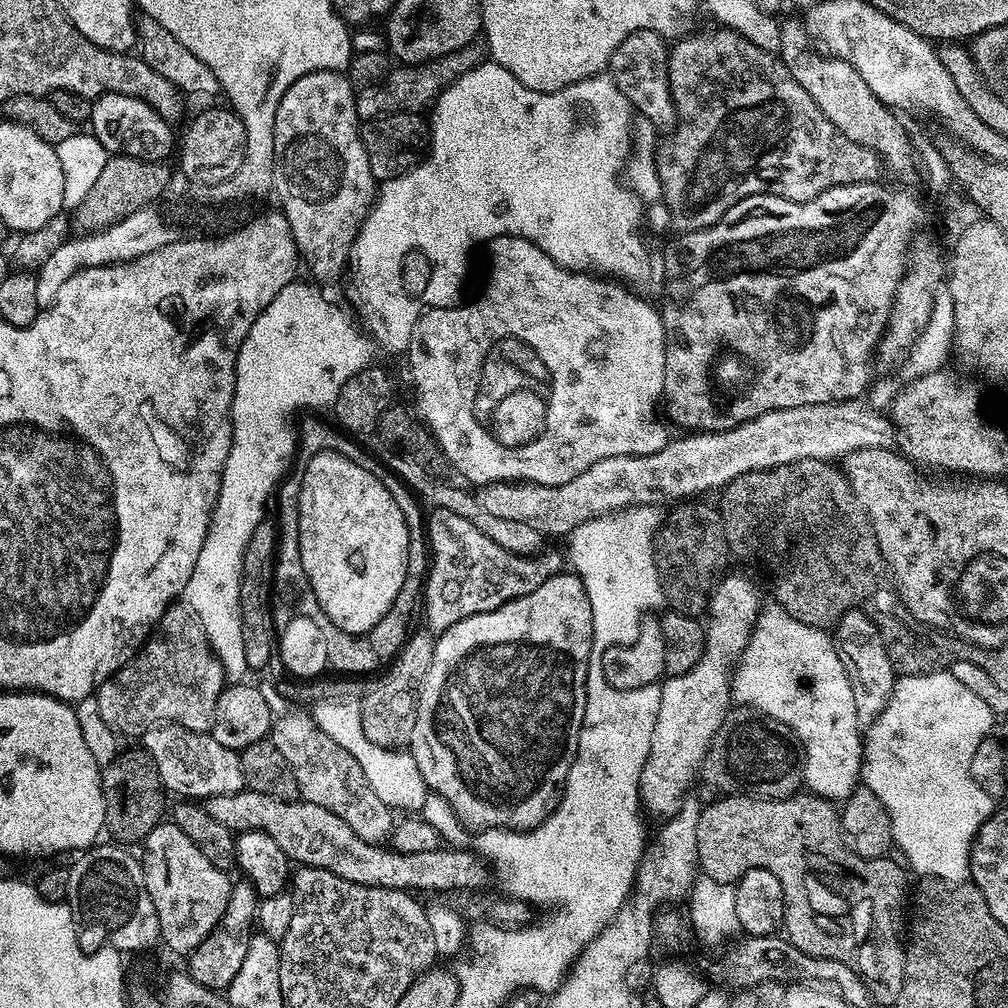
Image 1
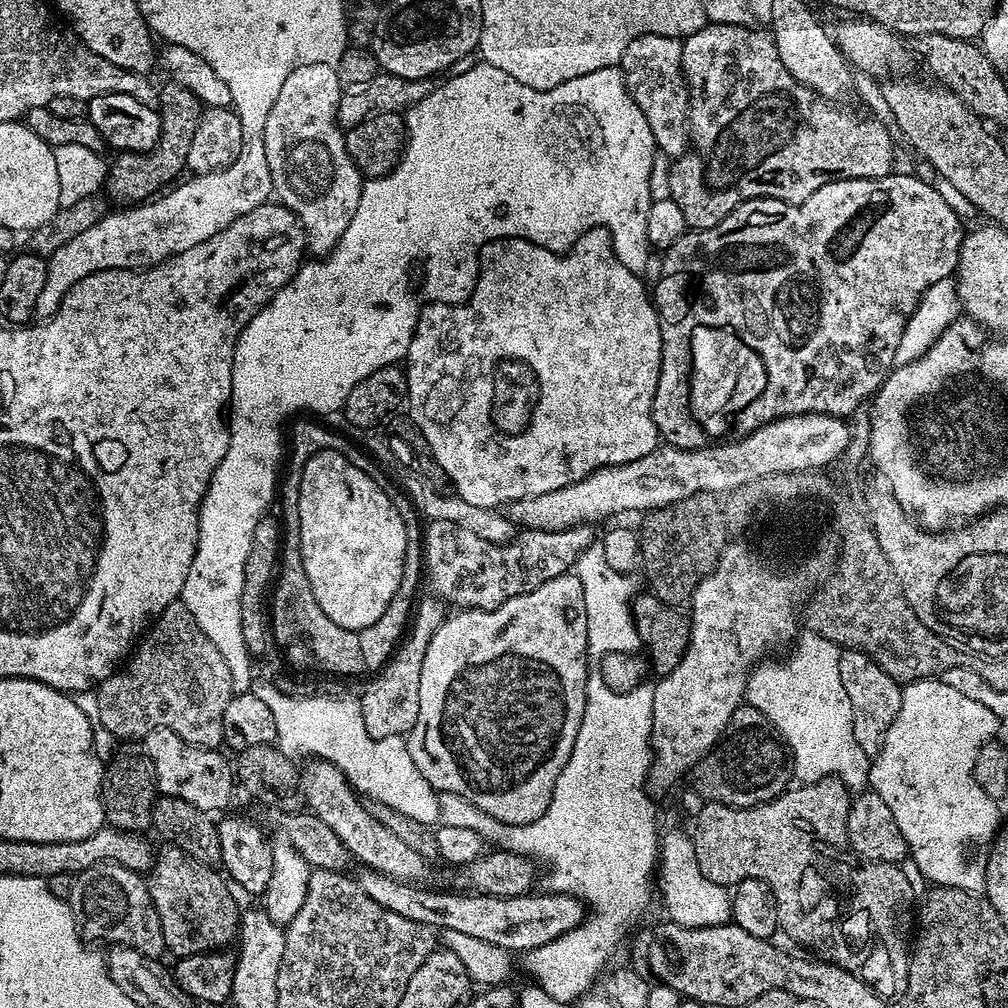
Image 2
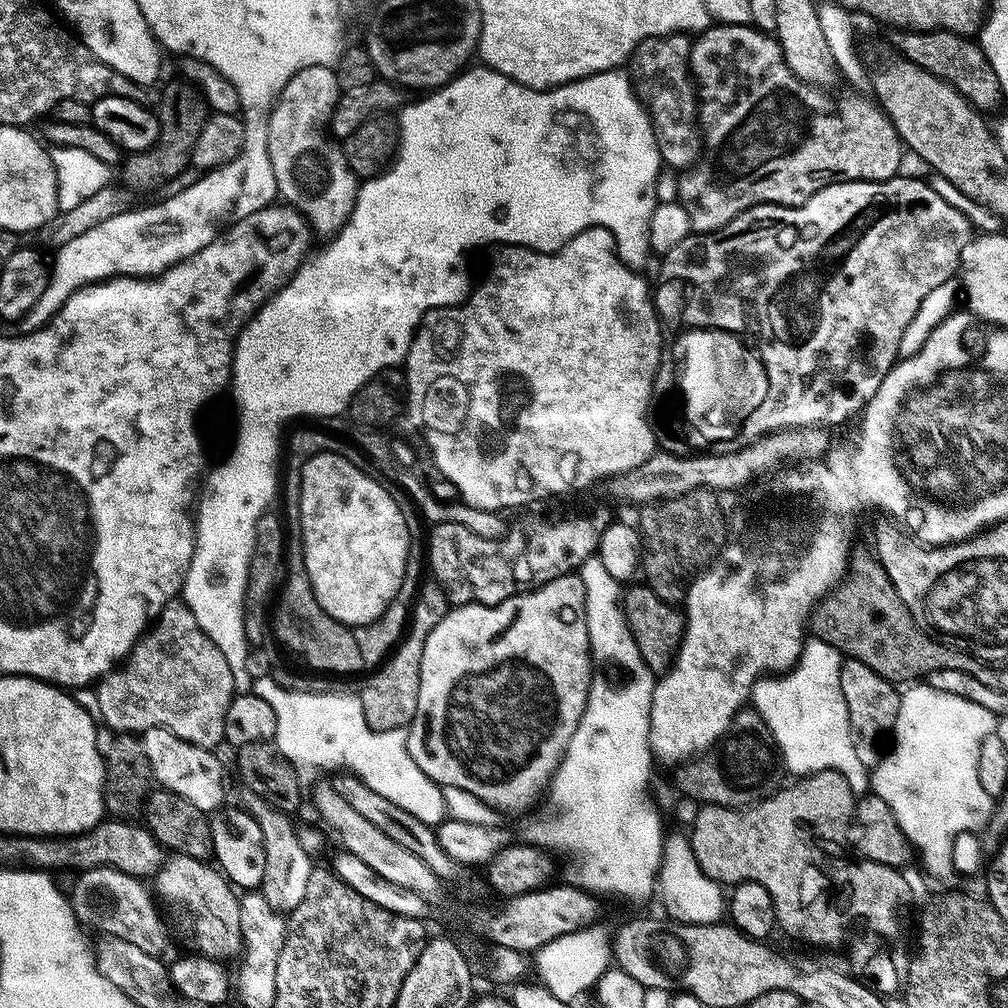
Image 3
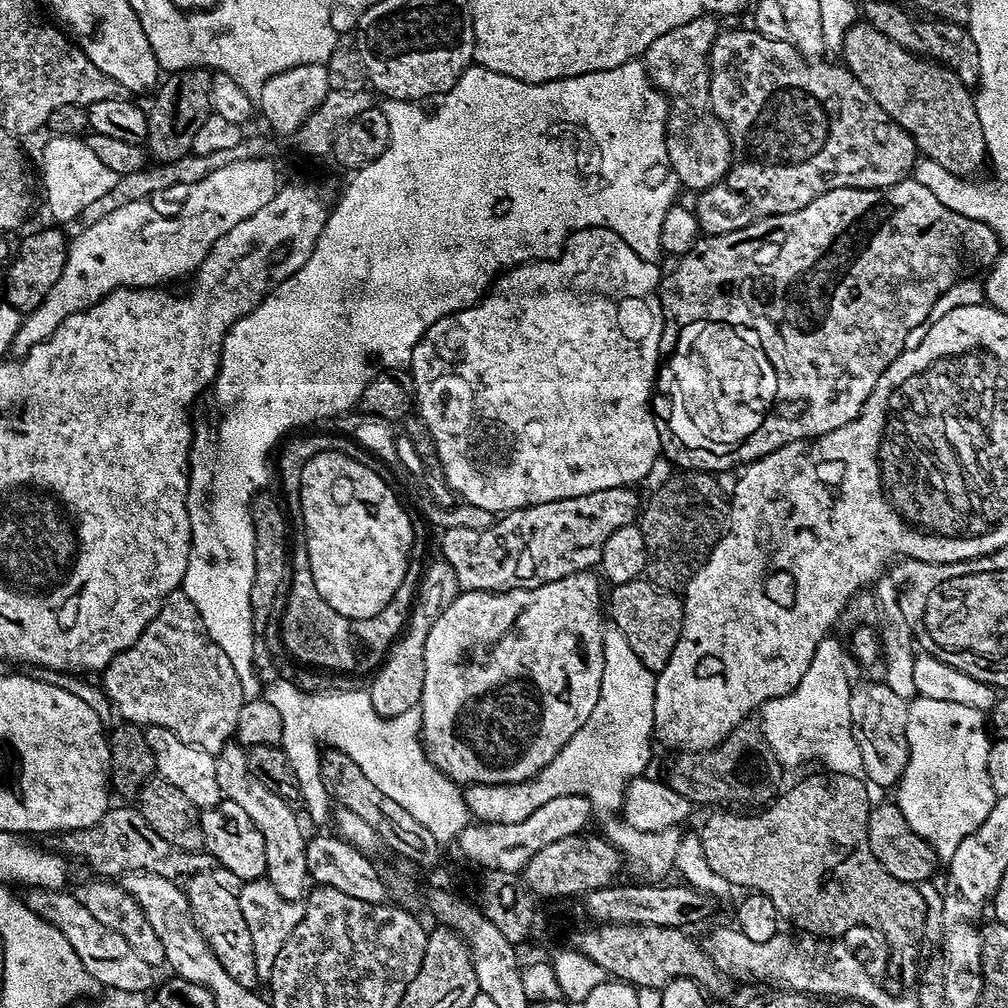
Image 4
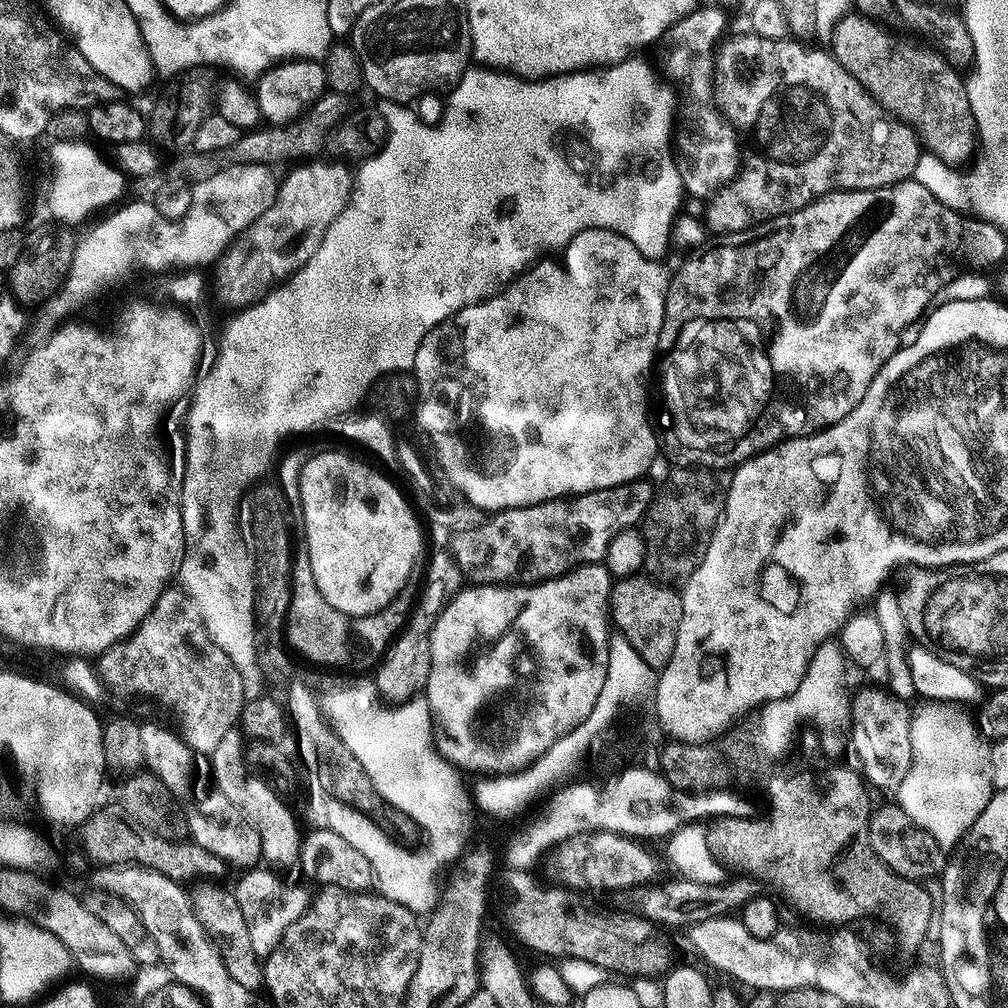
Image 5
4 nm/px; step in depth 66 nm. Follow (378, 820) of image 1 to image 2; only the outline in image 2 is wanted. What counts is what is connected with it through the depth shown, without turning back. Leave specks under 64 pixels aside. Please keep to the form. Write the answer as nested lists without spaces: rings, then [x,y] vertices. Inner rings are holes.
[[[319,758],[311,759],[301,769],[301,795],[307,809],[334,830],[339,840],[347,846],[349,855],[355,859],[357,857],[361,865],[392,879],[421,881],[428,867],[427,861],[380,823],[369,809],[366,810],[356,790],[336,764]]]

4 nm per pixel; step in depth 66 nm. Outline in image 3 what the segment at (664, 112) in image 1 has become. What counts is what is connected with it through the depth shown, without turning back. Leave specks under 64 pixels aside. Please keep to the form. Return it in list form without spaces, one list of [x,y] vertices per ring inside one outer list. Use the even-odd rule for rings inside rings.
[[[682,32],[646,38],[632,53],[631,64],[632,86],[652,118],[661,161],[669,169],[691,169],[702,156],[702,132],[697,124],[698,89],[692,78],[692,40]]]

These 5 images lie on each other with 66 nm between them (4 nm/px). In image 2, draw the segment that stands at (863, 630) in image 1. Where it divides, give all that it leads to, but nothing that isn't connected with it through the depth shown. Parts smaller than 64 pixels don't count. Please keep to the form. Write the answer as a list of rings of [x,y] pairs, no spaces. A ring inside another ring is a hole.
[[[848,650],[841,655],[840,673],[842,686],[846,686],[846,698],[850,698],[850,710],[854,722],[854,742],[864,751],[865,756],[872,758],[879,752],[888,732],[898,716],[902,706],[902,688],[886,670],[876,665],[867,654],[859,650]]]

